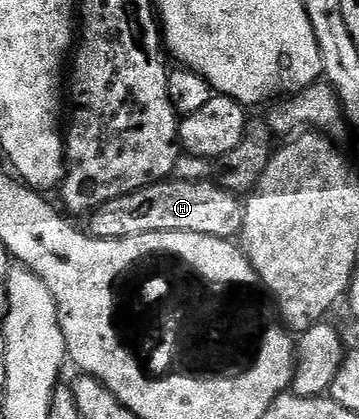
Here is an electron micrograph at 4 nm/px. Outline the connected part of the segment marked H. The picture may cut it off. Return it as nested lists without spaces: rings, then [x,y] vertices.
[[[163,180],[160,182],[153,182],[150,186],[140,188],[136,192],[128,192],[124,196],[116,196],[116,200],[108,200],[108,204],[100,204],[100,208],[96,208],[89,215],[88,221],[90,221],[90,227],[88,227],[89,233],[93,237],[100,240],[124,240],[128,236],[144,236],[148,232],[196,232],[197,234],[203,234],[204,236],[212,236],[213,238],[225,238],[227,240],[234,240],[242,233],[242,221],[240,216],[244,216],[244,202],[239,195],[234,194],[230,190],[225,190],[223,186],[218,185],[214,180],[201,180],[201,181],[179,181],[179,180]]]

